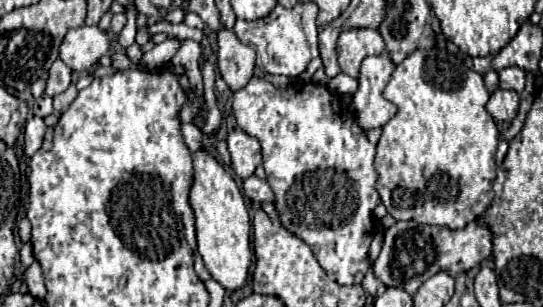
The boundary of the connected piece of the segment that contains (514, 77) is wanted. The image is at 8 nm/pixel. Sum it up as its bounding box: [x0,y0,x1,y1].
[500,68,524,92]

